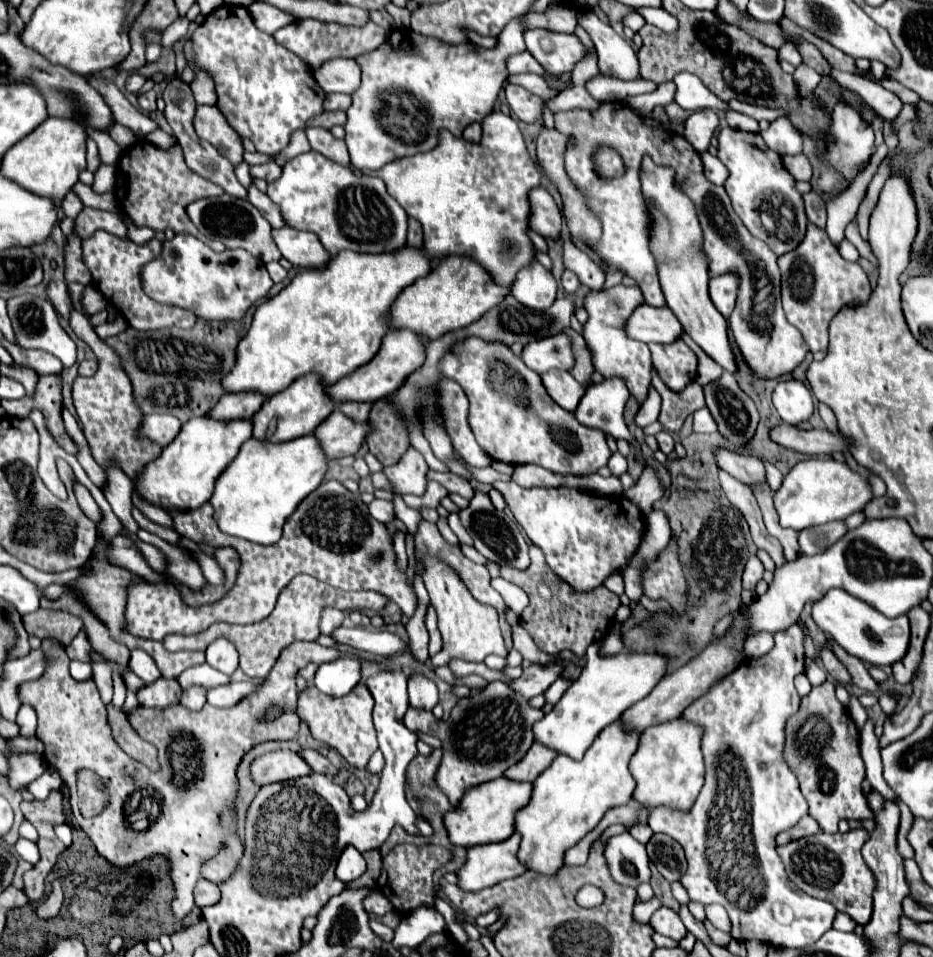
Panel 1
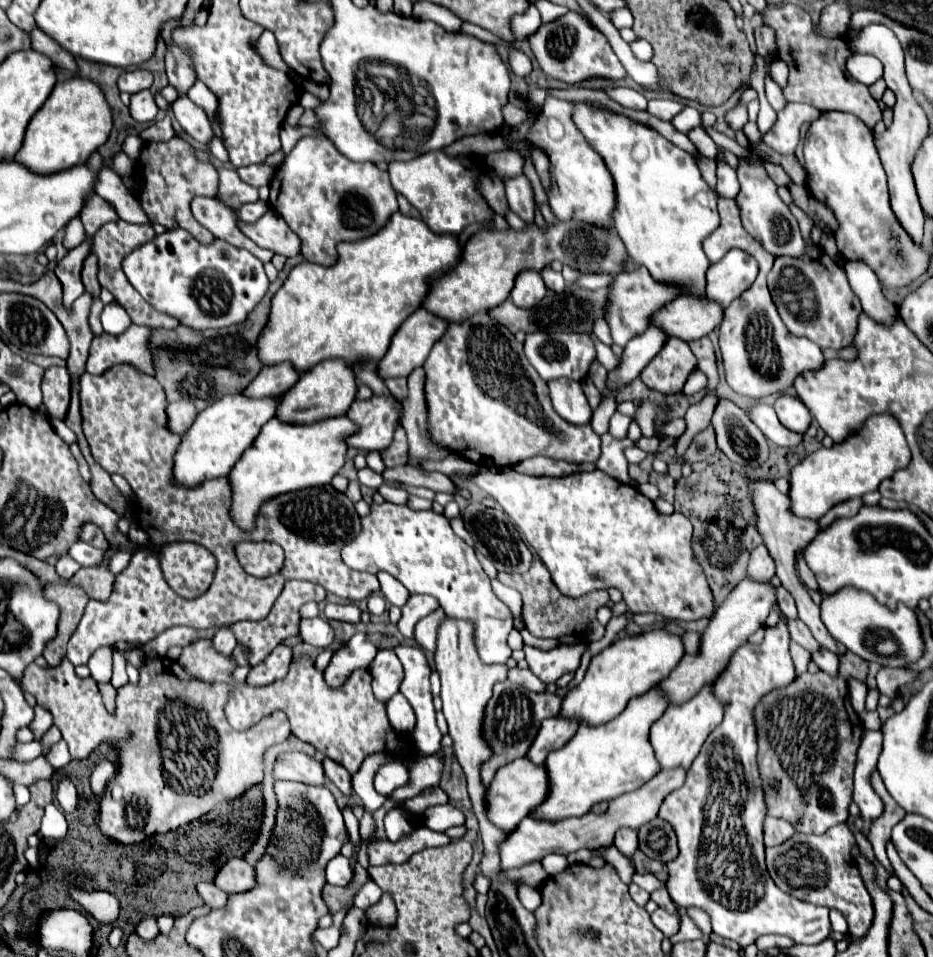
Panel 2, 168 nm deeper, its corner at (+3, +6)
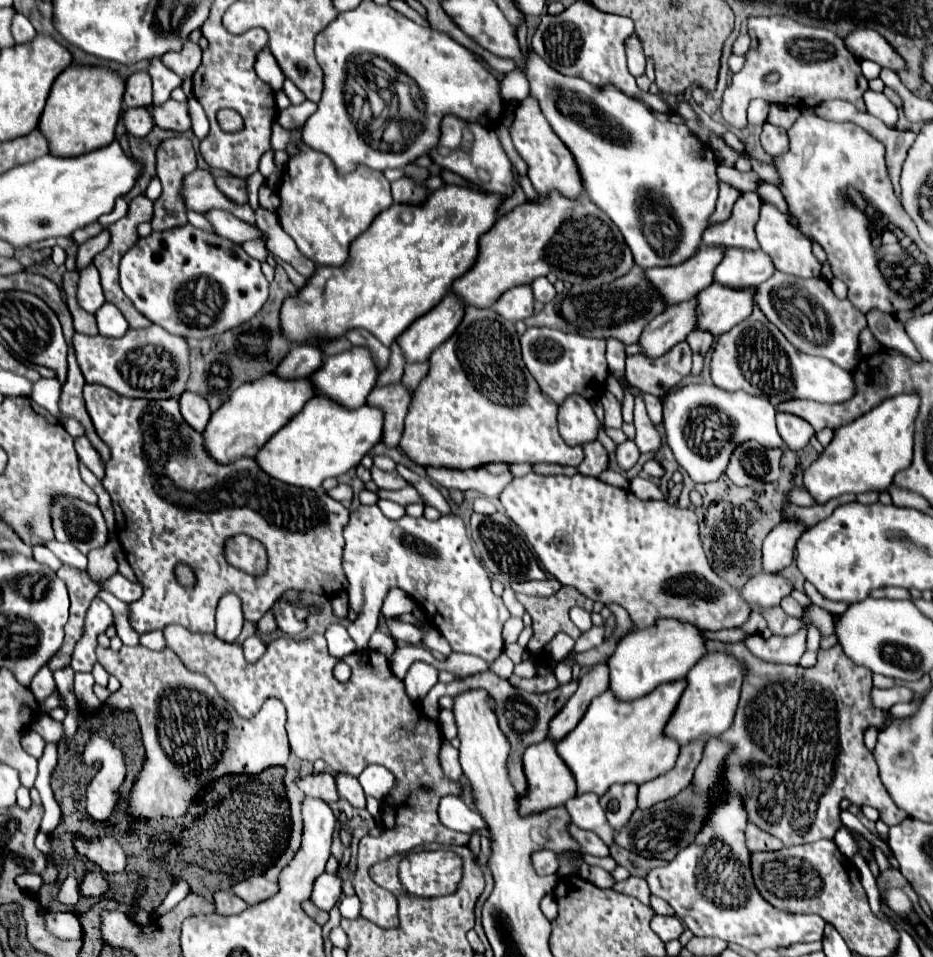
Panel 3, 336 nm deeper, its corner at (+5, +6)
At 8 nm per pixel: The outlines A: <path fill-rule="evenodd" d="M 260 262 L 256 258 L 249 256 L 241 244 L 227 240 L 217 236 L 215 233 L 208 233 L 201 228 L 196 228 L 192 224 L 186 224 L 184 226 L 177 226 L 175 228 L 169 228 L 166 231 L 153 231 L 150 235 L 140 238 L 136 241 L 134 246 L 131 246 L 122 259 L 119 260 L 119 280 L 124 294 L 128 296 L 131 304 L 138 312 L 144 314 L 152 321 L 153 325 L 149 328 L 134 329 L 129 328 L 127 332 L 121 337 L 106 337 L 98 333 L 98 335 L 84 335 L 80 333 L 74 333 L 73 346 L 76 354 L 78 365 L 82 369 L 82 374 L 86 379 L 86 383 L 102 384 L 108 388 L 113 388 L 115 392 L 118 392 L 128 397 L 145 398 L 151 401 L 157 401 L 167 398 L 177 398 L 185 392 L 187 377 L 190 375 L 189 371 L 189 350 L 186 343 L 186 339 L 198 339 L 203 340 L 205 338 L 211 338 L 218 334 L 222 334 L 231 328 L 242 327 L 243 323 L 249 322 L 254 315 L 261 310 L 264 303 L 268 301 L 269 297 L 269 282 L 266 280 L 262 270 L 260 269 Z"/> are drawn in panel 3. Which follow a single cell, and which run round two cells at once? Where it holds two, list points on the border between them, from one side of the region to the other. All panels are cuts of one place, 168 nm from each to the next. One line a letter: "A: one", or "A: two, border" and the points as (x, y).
A: two, border (153, 325), (160, 325), (171, 333), (185, 339)

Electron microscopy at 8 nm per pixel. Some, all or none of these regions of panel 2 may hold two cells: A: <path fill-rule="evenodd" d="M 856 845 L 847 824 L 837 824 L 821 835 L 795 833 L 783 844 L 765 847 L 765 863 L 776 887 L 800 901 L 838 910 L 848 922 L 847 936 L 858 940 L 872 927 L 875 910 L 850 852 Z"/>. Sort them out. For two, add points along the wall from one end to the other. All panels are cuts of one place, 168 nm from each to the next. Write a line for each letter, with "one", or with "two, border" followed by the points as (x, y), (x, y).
A: one

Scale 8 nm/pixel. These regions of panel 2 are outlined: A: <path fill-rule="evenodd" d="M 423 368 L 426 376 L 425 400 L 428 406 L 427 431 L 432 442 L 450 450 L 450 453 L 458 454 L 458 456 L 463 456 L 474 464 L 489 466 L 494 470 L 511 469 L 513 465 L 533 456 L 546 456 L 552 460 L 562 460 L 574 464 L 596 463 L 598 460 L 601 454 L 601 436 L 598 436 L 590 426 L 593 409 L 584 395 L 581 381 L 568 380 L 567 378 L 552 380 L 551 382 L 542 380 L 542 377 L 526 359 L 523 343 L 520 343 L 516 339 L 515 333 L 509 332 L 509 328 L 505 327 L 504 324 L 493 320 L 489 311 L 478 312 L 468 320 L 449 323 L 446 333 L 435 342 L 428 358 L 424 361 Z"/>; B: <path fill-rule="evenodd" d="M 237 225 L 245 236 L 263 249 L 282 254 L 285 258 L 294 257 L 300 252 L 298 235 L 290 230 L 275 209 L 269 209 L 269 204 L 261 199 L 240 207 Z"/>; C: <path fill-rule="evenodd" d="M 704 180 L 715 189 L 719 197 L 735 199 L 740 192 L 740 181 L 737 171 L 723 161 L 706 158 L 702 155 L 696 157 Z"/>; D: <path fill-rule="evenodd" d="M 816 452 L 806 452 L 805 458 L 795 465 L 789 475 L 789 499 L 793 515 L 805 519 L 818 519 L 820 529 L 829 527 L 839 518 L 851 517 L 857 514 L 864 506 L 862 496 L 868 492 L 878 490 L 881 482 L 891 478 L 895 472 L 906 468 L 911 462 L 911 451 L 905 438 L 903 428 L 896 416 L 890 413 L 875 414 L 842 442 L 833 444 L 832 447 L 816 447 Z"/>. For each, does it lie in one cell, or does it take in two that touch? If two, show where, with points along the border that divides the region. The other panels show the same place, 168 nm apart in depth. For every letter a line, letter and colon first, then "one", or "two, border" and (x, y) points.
A: two, border (547, 382), (548, 398), (553, 409), (570, 423), (575, 425), (589, 424)
B: two, border (269, 209), (253, 222), (237, 219)
C: two, border (717, 160), (716, 174), (715, 188)
D: two, border (861, 497), (857, 495), (836, 503), (818, 519)

